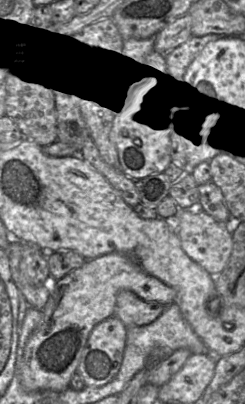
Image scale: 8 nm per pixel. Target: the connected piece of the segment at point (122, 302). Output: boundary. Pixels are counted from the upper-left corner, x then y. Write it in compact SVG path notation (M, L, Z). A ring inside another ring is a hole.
M122 290L116 297L114 315L126 327L142 326L155 321L166 307L156 301L145 301L130 290Z

